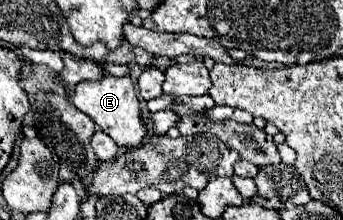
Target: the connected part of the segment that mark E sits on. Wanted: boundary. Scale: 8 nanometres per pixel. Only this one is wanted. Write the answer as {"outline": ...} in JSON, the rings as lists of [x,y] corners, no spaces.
{"outline":[[[107,74],[99,82],[79,82],[77,88],[73,92],[69,92],[67,96],[71,98],[71,102],[81,112],[85,112],[87,116],[91,116],[91,120],[107,136],[111,136],[117,146],[121,146],[121,148],[137,148],[141,144],[141,140],[145,138],[147,126],[143,122],[139,98],[135,96],[135,90],[133,90],[133,84],[131,84],[131,78],[129,76],[115,78],[115,76]]]}

